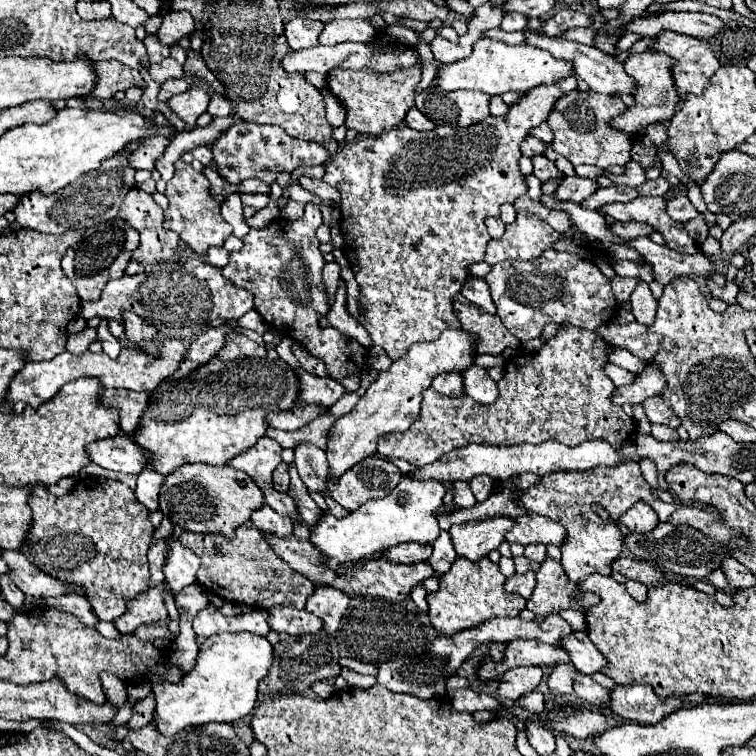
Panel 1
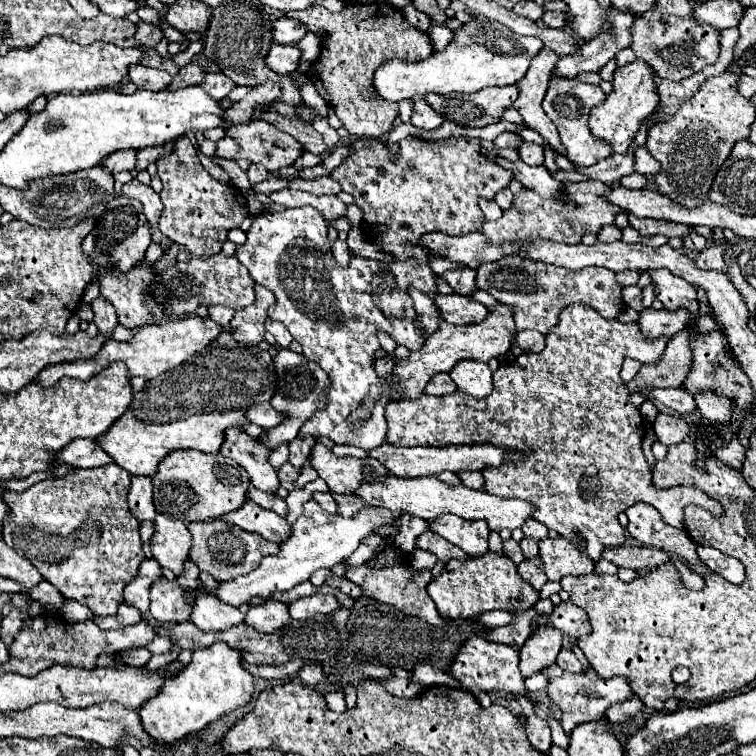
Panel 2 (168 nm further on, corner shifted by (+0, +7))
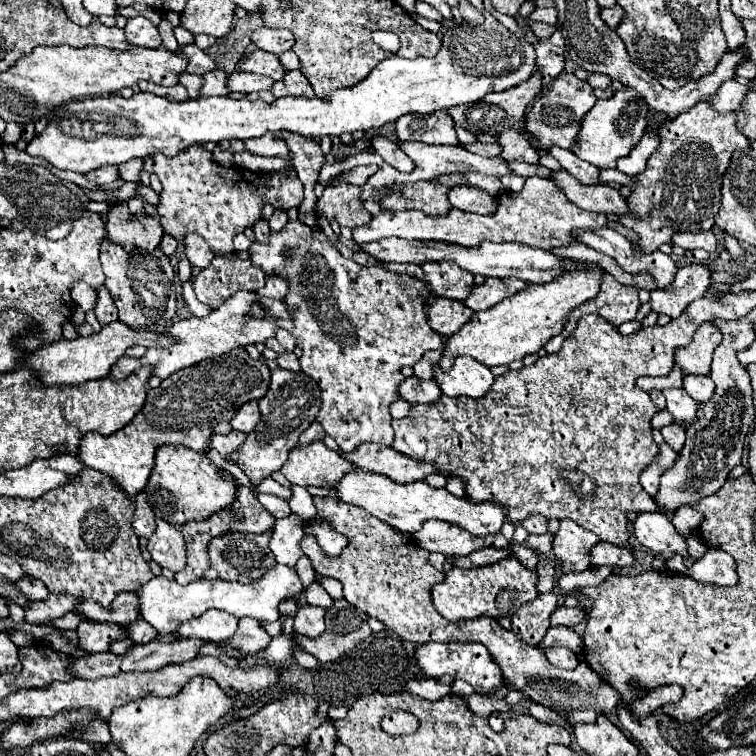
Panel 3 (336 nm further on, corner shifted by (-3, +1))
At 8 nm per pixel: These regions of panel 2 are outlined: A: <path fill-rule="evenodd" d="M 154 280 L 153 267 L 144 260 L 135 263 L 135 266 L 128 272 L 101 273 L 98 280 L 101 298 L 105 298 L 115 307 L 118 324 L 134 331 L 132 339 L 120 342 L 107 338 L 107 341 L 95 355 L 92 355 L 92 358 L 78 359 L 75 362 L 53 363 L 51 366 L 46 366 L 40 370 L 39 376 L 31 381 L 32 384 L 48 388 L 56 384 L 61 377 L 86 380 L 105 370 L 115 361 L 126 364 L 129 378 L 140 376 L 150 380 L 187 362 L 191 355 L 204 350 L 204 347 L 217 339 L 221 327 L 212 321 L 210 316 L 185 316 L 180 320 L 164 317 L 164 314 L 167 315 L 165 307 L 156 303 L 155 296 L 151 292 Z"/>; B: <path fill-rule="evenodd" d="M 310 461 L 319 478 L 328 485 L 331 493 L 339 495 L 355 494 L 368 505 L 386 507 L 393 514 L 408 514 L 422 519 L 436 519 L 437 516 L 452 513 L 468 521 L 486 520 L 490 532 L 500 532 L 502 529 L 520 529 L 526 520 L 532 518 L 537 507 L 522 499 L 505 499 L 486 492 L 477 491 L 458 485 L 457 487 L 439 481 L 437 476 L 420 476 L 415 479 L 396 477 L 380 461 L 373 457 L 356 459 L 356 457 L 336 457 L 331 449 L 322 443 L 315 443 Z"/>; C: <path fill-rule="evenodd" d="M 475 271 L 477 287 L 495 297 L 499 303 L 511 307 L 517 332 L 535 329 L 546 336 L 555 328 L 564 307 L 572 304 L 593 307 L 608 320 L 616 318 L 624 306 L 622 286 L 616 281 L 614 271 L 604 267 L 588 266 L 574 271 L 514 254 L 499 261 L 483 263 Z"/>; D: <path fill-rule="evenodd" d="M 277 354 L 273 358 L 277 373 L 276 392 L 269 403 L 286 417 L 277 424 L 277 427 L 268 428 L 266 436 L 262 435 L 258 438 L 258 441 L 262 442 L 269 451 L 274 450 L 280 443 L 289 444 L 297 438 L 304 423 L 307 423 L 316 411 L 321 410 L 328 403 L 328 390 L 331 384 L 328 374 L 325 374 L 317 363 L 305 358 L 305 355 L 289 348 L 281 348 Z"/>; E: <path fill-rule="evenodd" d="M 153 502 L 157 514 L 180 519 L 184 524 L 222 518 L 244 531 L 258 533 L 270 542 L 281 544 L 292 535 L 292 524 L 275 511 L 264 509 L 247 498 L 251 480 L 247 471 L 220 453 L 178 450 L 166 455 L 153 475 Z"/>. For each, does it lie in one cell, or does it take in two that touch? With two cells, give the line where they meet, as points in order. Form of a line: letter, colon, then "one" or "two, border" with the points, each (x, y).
A: two, border (166, 318), (160, 323), (144, 324), (134, 331)
B: two, border (391, 474), (375, 482), (364, 482), (355, 491), (355, 494)
C: one
D: one
E: two, border (247, 498), (239, 508), (231, 510), (220, 517)

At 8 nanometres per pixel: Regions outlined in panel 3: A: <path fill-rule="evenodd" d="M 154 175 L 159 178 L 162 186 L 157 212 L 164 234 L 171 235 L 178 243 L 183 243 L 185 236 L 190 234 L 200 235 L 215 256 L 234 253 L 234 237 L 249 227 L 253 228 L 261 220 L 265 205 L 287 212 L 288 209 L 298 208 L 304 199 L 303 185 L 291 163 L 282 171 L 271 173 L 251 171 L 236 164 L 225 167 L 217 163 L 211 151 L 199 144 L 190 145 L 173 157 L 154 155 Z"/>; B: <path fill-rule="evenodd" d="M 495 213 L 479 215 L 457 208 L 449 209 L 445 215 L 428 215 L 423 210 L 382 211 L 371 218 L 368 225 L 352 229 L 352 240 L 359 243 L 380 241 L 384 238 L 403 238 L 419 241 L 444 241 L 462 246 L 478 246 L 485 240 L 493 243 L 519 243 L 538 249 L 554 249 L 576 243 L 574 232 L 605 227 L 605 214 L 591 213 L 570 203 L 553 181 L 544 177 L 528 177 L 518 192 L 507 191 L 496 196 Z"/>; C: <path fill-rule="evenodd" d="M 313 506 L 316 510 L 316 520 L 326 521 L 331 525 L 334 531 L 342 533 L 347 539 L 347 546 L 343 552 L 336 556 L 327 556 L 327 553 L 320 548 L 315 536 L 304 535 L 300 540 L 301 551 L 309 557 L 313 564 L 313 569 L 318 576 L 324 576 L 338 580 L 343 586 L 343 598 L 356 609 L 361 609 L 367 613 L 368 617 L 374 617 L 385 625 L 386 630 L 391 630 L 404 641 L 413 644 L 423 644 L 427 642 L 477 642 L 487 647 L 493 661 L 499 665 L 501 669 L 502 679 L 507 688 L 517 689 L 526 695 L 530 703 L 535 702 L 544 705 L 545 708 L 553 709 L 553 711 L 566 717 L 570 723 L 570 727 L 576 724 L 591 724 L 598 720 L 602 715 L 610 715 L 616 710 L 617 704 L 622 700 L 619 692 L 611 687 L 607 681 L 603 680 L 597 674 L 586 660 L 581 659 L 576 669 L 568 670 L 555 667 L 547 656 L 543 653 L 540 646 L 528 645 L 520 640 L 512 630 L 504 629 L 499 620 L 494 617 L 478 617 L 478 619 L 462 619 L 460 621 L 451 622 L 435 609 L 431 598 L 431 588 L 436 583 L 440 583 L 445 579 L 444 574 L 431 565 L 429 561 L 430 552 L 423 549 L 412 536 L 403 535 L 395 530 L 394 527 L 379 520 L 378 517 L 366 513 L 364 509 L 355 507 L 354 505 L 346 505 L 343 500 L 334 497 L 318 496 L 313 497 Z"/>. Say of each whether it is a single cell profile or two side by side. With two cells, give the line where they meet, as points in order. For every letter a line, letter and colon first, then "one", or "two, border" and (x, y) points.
A: one
B: one
C: one

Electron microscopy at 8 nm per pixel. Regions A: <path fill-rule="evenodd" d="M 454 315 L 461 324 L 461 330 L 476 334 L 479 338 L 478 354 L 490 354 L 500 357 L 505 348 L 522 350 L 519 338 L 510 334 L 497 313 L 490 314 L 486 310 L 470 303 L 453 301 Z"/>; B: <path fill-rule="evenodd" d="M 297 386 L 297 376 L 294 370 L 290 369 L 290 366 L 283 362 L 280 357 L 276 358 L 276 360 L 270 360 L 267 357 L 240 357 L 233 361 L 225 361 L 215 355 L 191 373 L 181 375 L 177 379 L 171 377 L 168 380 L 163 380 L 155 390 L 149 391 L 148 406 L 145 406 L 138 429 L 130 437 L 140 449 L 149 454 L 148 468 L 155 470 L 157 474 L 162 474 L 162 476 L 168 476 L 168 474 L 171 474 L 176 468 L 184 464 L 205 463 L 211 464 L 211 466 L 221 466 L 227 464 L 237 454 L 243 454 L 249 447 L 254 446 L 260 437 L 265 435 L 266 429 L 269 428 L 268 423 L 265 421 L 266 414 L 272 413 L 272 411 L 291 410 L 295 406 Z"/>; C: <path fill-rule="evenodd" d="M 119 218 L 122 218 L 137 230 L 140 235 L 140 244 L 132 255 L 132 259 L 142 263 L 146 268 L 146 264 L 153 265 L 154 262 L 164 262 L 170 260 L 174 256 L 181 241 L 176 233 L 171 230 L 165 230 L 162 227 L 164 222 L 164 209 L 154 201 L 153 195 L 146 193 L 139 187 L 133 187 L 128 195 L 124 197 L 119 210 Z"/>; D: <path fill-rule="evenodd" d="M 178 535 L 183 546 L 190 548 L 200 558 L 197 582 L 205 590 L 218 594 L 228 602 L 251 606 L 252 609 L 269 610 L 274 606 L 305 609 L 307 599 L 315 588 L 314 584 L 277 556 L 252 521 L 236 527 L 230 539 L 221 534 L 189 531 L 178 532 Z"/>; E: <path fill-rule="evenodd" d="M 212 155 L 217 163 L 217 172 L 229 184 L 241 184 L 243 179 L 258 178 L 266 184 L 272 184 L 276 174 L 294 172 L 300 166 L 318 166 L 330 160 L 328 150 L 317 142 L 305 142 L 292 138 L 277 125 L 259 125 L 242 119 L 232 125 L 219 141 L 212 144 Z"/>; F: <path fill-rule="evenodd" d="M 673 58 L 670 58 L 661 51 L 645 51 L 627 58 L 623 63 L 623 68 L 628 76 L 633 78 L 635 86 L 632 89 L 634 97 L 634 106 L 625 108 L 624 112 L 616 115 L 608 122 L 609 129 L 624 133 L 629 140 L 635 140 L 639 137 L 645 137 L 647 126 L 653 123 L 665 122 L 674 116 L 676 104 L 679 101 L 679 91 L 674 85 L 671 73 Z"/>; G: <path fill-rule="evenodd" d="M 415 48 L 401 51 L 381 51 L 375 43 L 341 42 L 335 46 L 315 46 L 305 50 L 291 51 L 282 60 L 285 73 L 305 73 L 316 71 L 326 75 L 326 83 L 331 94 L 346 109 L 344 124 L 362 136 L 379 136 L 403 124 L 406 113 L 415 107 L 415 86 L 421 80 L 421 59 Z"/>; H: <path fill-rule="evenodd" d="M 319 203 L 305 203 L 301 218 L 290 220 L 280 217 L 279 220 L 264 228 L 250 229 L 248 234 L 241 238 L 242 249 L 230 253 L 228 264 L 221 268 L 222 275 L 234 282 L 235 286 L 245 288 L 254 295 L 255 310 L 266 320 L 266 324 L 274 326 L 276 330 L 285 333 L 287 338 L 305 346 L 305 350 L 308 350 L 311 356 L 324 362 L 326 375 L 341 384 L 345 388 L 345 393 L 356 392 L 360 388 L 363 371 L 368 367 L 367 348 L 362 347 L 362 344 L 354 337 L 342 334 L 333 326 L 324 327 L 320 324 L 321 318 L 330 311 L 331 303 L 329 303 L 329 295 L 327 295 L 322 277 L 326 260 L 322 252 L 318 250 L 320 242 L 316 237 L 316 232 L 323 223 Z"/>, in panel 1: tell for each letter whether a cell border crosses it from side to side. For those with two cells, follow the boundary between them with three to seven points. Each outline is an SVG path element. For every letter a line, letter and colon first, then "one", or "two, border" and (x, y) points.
A: one
B: one
C: one
D: one
E: one
F: one
G: two, border (419, 64), (391, 71), (377, 71), (371, 67), (356, 70), (336, 67), (326, 75)
H: one

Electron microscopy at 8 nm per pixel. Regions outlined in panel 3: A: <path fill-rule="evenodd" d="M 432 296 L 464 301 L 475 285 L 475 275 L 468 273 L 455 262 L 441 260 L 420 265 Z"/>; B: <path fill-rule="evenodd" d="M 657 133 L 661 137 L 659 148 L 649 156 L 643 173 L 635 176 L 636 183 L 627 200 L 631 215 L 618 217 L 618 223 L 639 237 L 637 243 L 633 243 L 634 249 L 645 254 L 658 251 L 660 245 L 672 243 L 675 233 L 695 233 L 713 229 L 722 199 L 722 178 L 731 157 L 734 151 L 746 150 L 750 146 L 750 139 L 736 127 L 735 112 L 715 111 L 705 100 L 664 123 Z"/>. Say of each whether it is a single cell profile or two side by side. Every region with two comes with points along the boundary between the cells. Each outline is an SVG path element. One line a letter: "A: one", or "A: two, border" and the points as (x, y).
A: one
B: one

